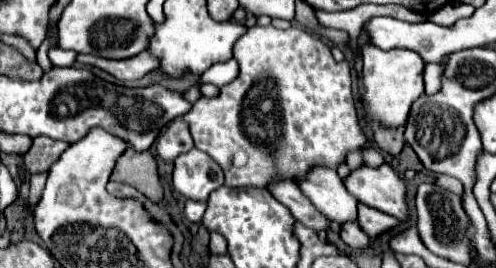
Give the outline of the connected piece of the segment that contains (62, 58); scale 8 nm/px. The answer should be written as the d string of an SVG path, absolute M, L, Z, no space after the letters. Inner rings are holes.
M51 46L48 56L53 66L73 66L77 54L71 52L71 50L61 50L61 48Z

